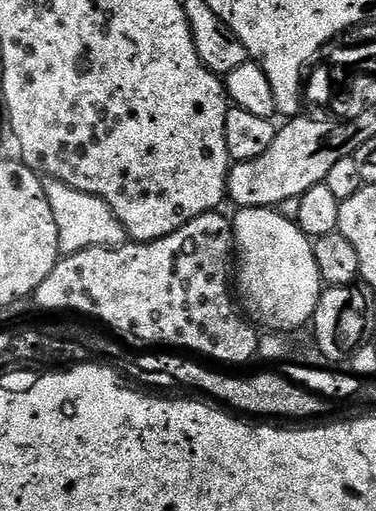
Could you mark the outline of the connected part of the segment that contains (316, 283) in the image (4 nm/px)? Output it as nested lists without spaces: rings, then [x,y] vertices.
[[[244,207],[234,212],[236,215],[233,215],[233,238],[234,254],[237,256],[237,291],[246,314],[256,324],[264,323],[267,326],[266,330],[271,333],[292,333],[291,331],[305,326],[306,323],[308,326],[314,320],[317,301],[324,293],[325,284],[317,269],[317,257],[312,240],[301,230],[294,218],[287,216],[286,219],[281,212],[282,210],[270,207]]]

